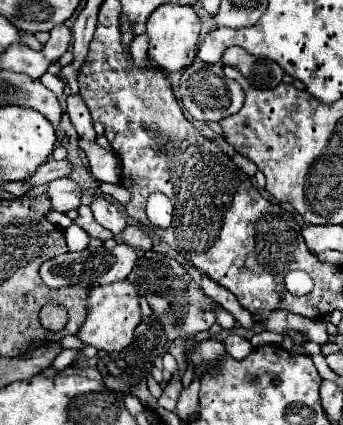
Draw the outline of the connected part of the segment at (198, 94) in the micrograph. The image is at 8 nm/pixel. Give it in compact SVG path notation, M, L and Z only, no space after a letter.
M196 60L196 64L184 70L182 80L180 80L180 98L182 98L184 108L190 112L190 116L204 124L220 122L222 118L236 114L244 104L242 86L236 80L224 78L220 64L206 64L202 60Z

